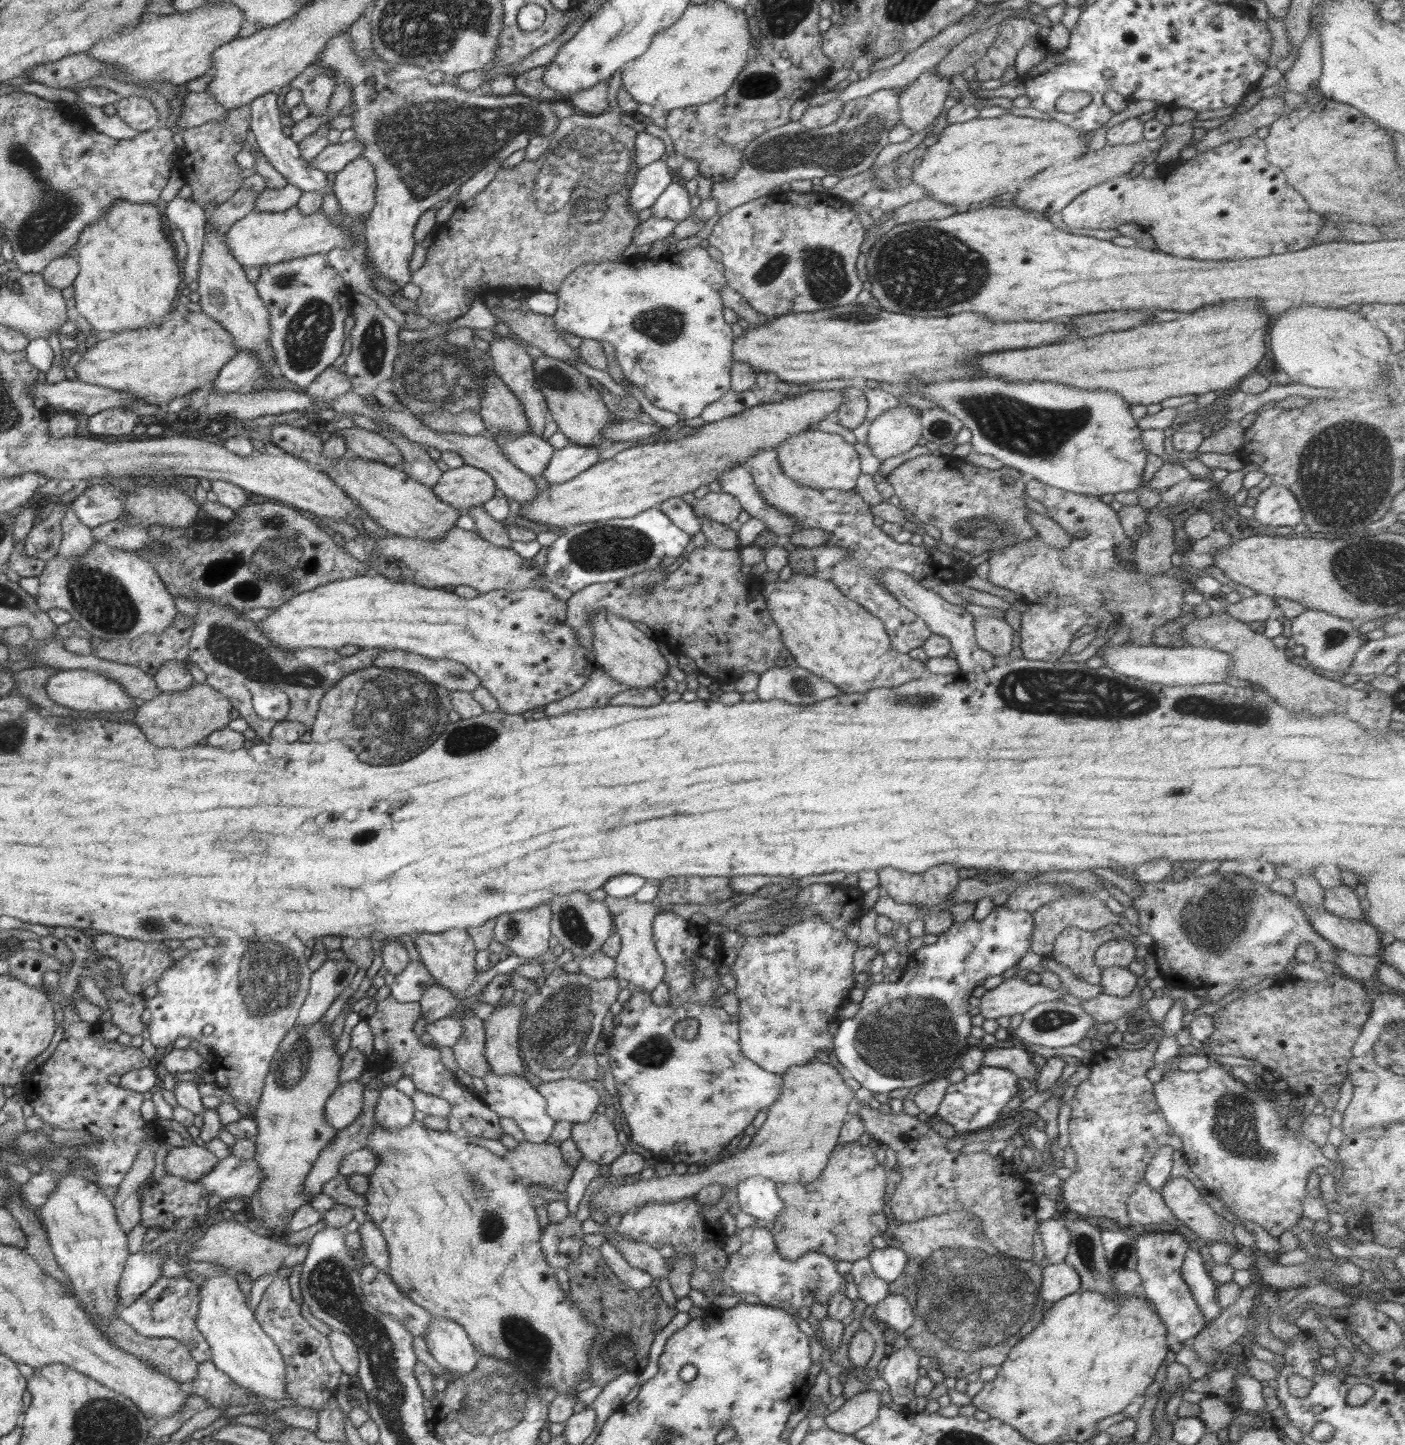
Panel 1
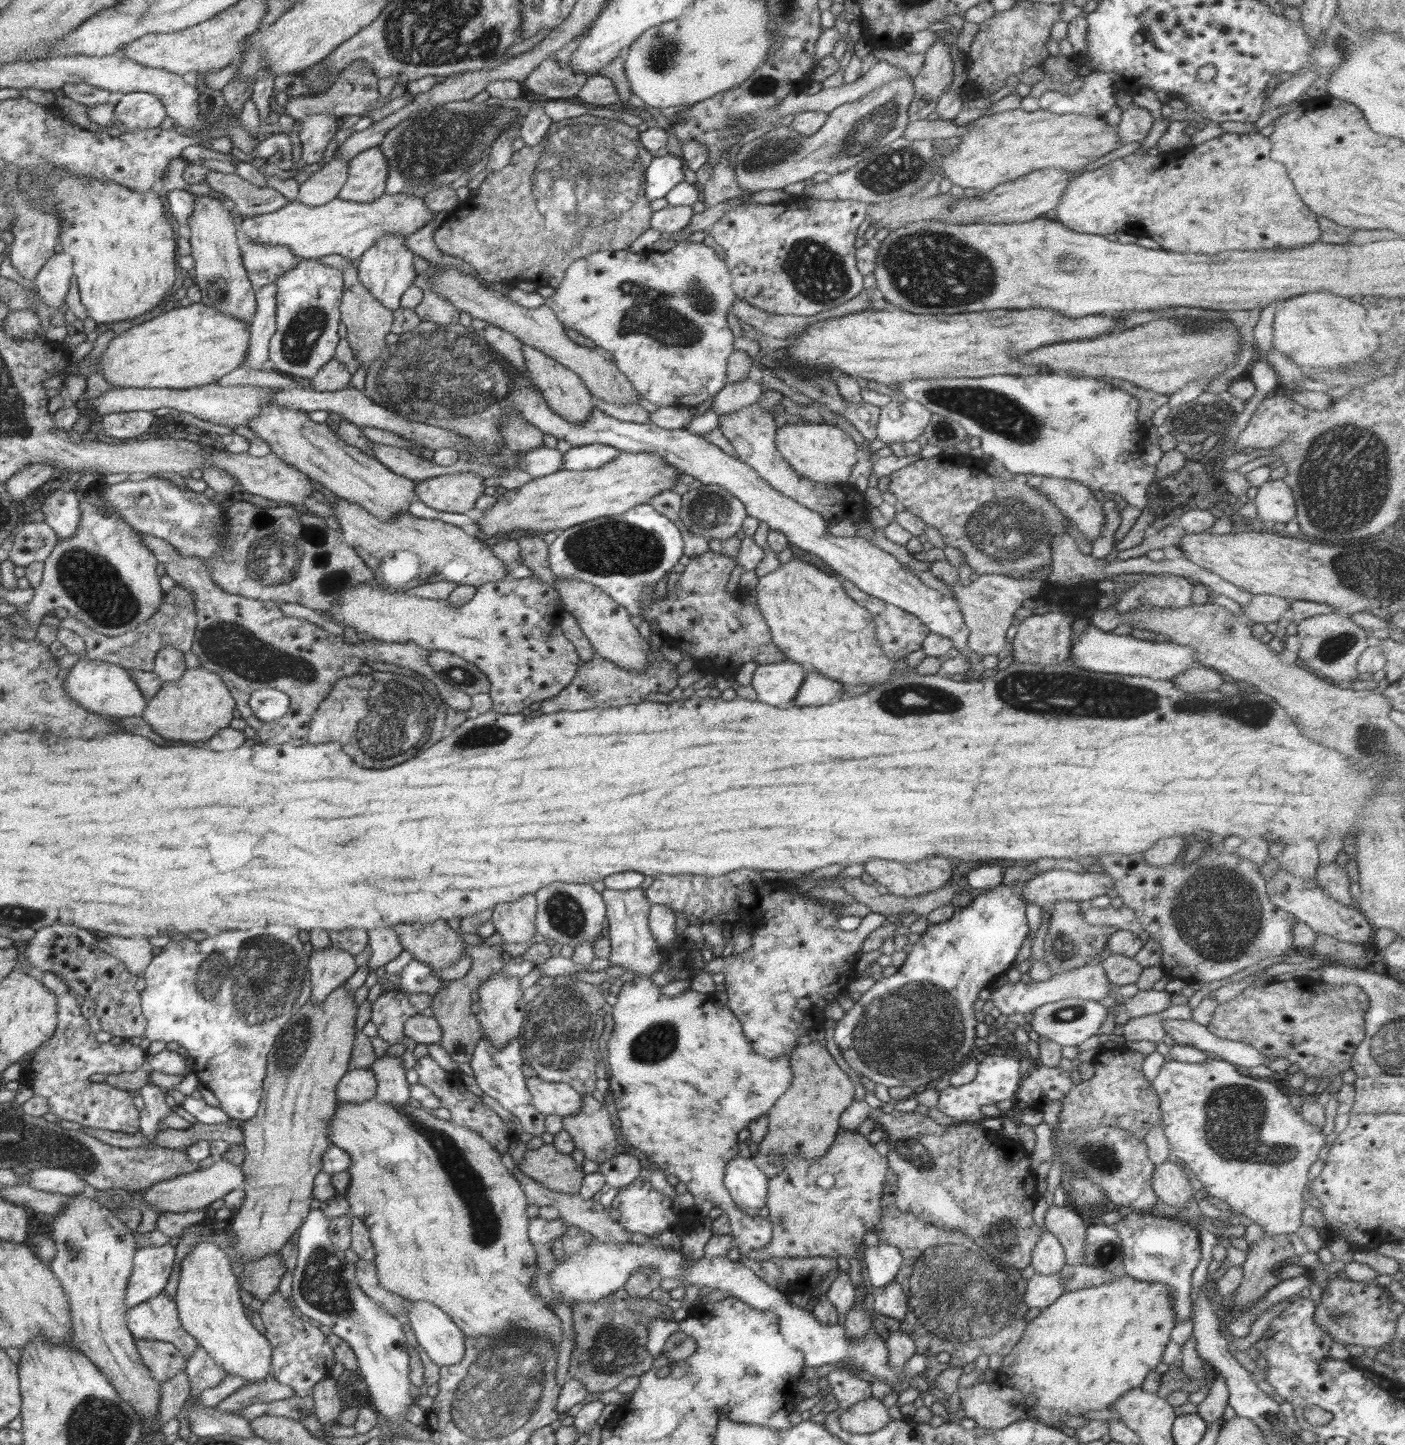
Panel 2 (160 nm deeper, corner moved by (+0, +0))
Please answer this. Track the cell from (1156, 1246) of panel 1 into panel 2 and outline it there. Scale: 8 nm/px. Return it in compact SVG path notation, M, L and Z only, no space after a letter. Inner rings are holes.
M1126 1211L1122 1220L1112 1224L1111 1228L1116 1231L1122 1241L1123 1267L1125 1274L1144 1282L1155 1282L1164 1284L1168 1288L1168 1296L1172 1298L1172 1310L1176 1313L1175 1324L1188 1320L1191 1317L1193 1305L1190 1294L1192 1294L1192 1279L1194 1269L1201 1261L1201 1244L1199 1234L1190 1227L1188 1222L1152 1216L1152 1214Z

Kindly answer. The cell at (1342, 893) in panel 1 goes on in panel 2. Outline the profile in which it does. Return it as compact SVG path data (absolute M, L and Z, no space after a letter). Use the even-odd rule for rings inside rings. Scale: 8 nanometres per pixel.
M1336 862L1327 865L1319 864L1315 878L1331 899L1346 906L1356 905L1356 901L1349 893L1350 880L1347 872Z

